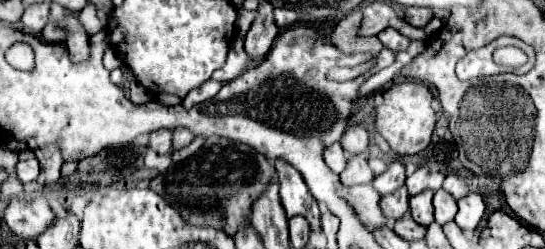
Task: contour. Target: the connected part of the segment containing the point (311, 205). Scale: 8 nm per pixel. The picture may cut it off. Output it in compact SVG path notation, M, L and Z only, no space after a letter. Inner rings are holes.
M283 159L275 161L275 169L279 175L279 197L283 203L283 209L287 213L287 217L295 217L295 215L303 215L309 221L311 231L317 231L319 225L319 207L317 201L313 199L313 195L307 191L307 185L303 181L303 177L299 175L299 171L295 167L291 167L289 163L285 163Z

